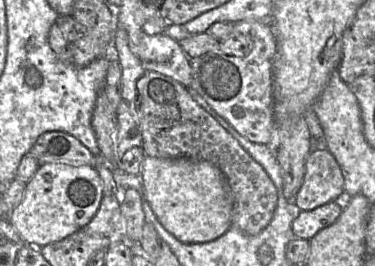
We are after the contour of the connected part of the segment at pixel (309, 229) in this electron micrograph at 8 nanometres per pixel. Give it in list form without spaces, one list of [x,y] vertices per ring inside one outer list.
[[[332,201],[313,210],[301,211],[292,224],[295,238],[310,241],[319,231],[335,223],[342,210],[337,201]]]

